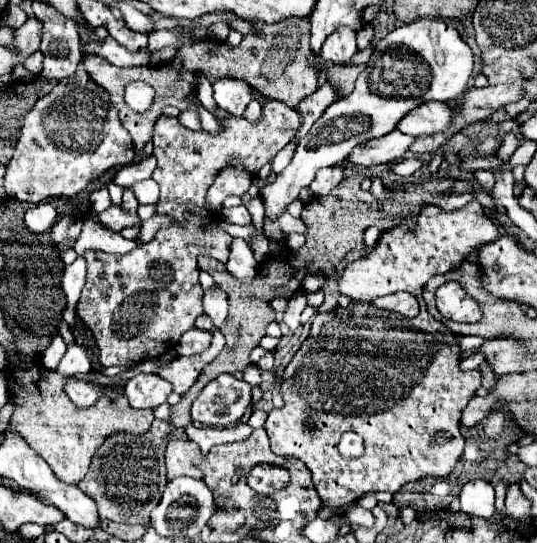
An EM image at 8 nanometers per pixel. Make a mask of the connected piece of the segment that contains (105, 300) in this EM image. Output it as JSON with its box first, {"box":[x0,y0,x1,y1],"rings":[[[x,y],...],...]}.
{"box":[76,100,300,366],"rings":[[[276,100],[264,102],[258,122],[226,114],[220,136],[188,130],[172,116],[162,114],[158,118],[152,138],[158,166],[152,178],[160,186],[160,198],[154,208],[156,214],[172,216],[180,224],[162,226],[148,244],[142,244],[124,256],[100,250],[88,250],[84,254],[88,274],[76,314],[94,334],[104,366],[142,362],[164,354],[162,350],[174,348],[180,336],[192,328],[194,320],[204,314],[204,292],[198,282],[196,258],[206,254],[226,264],[232,244],[232,236],[218,226],[220,216],[216,216],[206,202],[206,192],[212,186],[216,172],[228,166],[242,166],[246,174],[256,176],[258,170],[296,136],[298,128],[300,114]]]}

